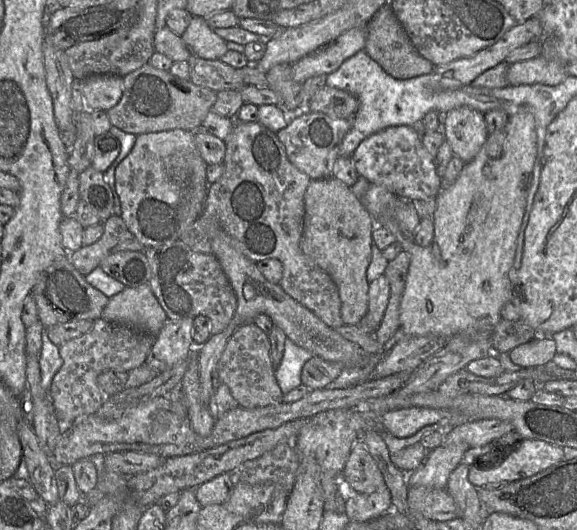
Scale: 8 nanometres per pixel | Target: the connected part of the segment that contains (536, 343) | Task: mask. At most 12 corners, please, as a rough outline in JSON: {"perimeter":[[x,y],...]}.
{"perimeter":[[535,337],[508,353],[522,368],[551,361],[556,343]]}

